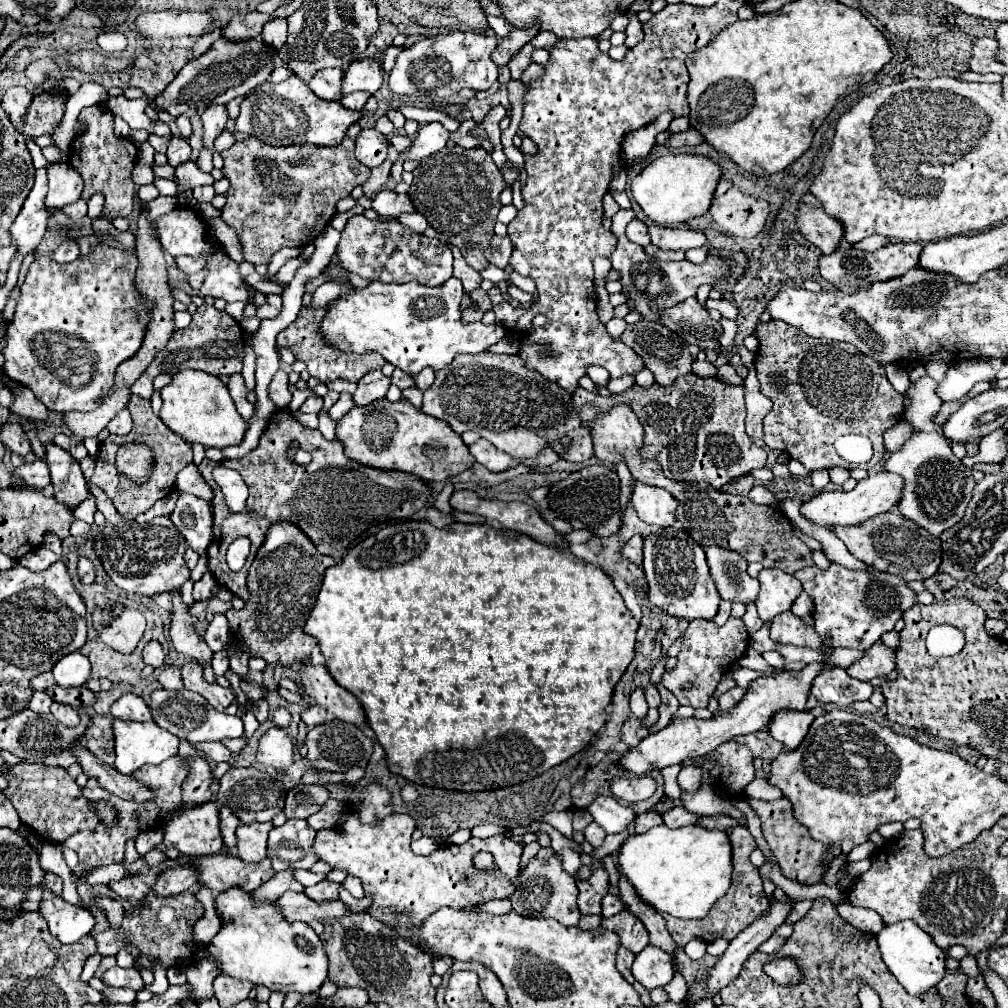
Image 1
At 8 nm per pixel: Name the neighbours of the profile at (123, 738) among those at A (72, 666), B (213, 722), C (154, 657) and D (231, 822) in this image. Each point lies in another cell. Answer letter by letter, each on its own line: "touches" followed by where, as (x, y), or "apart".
A: apart
B: touches (165, 729)
C: apart
D: apart

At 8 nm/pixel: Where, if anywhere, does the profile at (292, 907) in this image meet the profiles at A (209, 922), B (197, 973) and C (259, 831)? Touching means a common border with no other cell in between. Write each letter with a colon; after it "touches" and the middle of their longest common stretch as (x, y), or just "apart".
A: apart
B: touches (286, 919)
C: apart

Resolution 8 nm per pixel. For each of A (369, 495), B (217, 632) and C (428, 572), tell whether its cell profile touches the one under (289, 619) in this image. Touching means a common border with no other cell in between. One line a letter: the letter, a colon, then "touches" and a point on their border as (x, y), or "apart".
A: touches (262, 543)
B: touches (229, 627)
C: touches (313, 606)

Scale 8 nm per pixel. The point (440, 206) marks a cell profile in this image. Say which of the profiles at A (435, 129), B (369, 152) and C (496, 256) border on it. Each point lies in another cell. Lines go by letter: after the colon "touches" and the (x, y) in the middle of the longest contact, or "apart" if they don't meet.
A: touches (433, 153)
B: apart
C: touches (487, 248)

